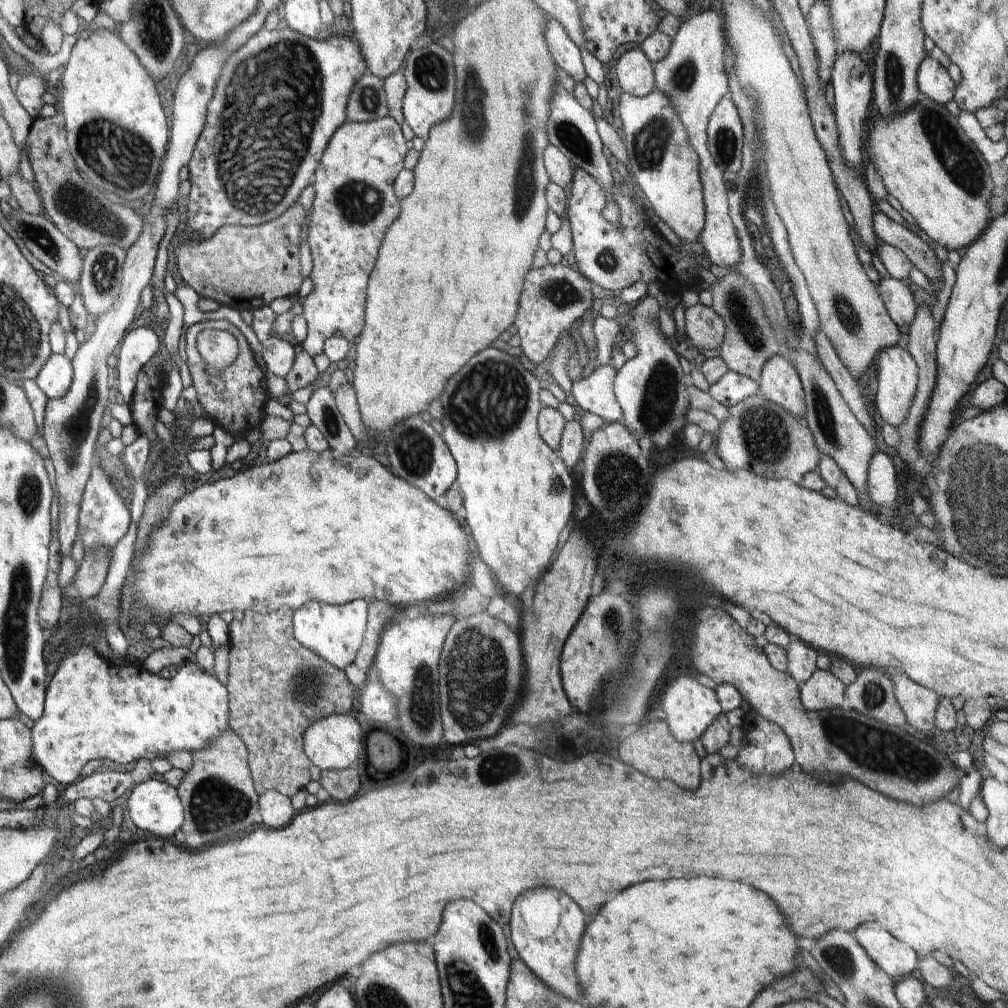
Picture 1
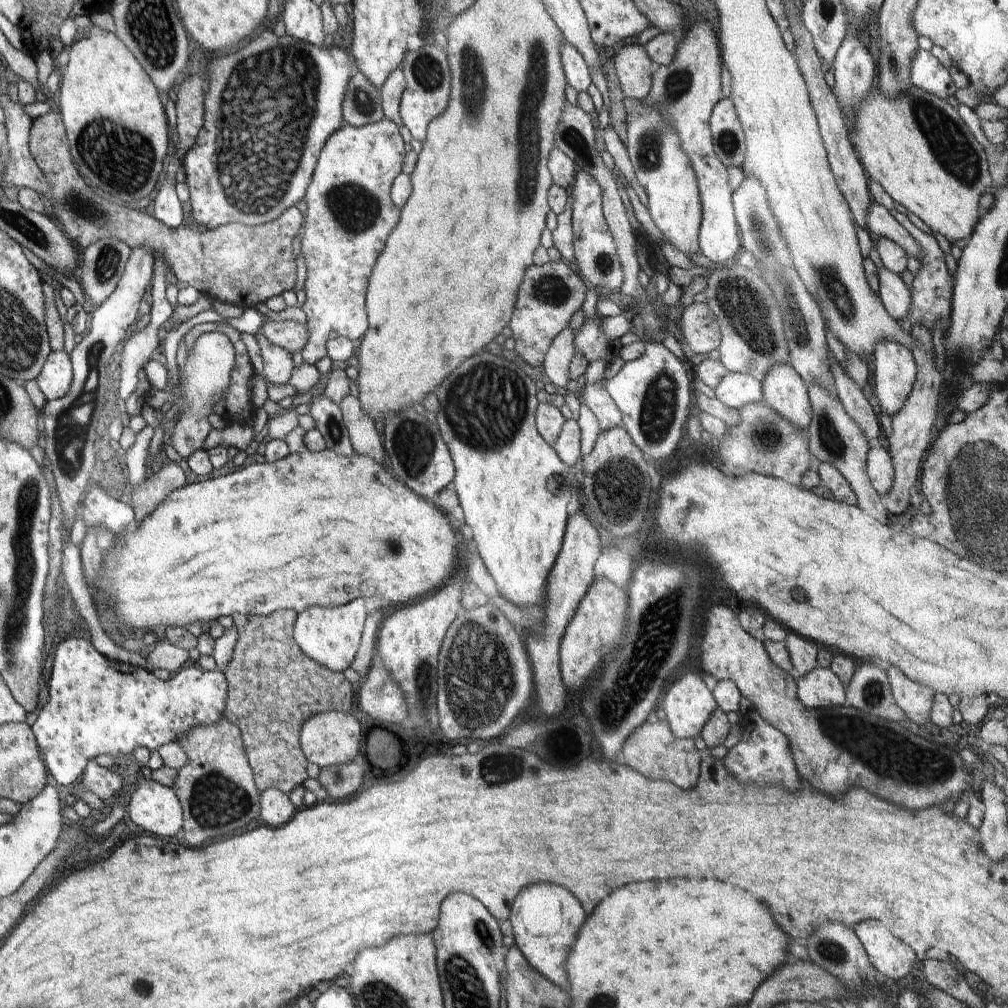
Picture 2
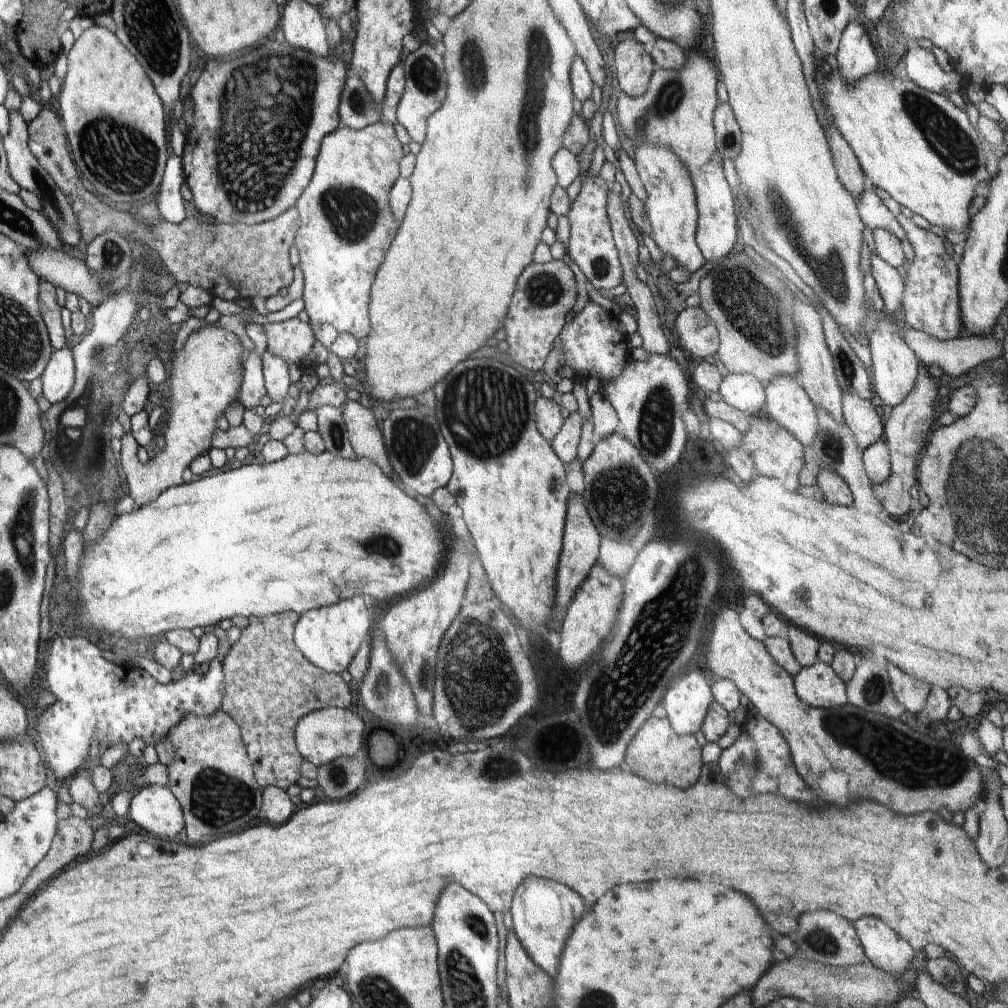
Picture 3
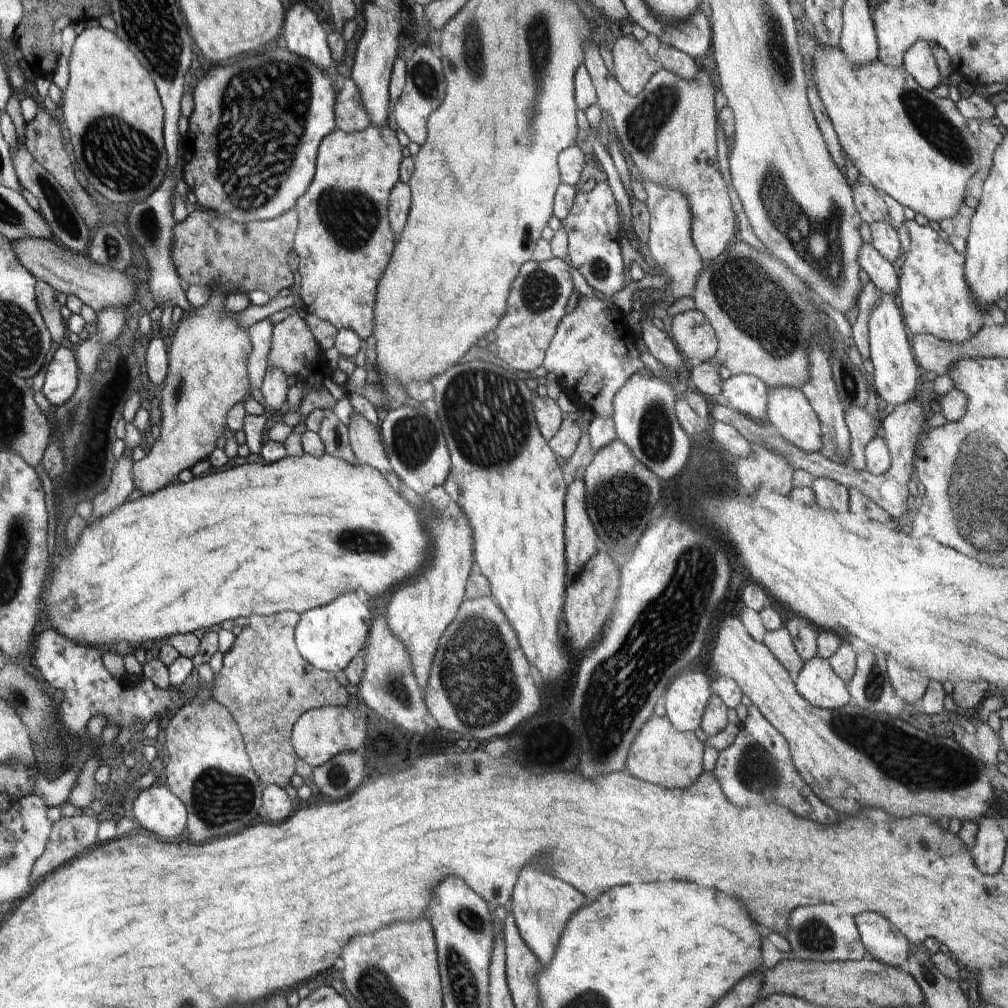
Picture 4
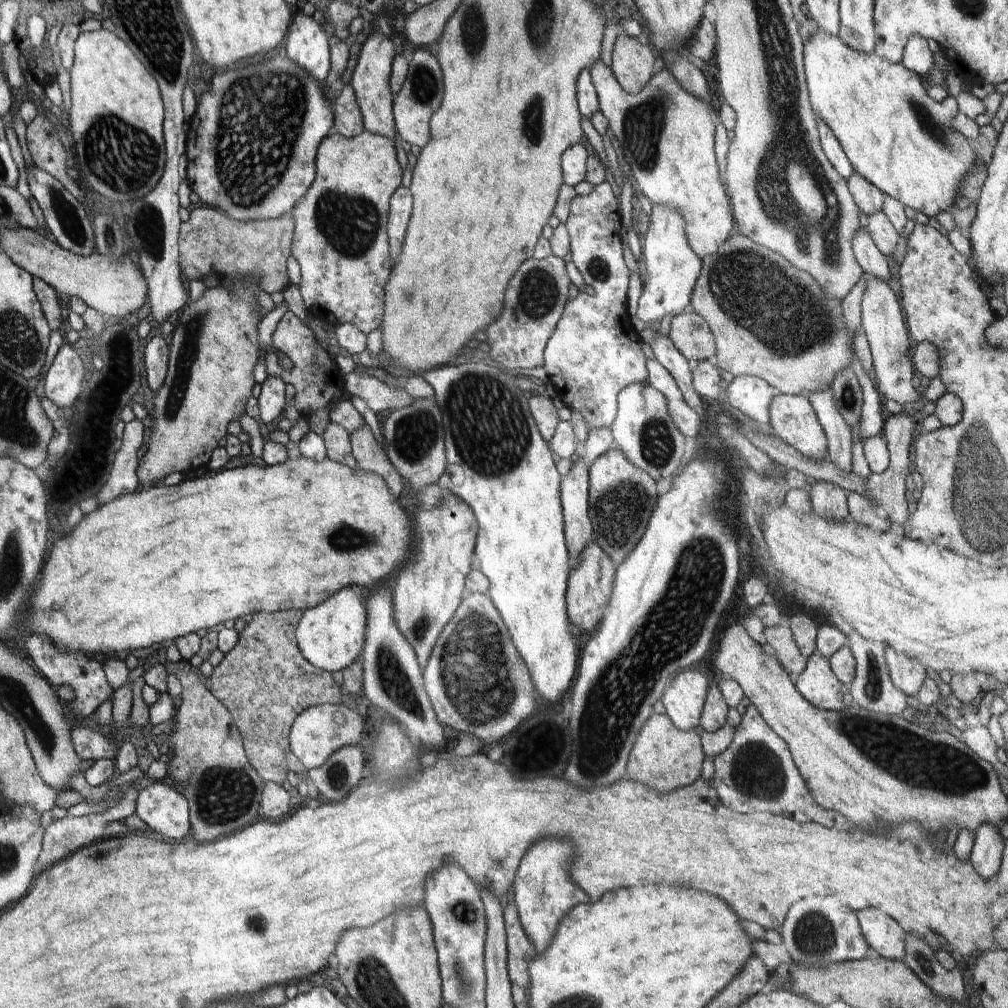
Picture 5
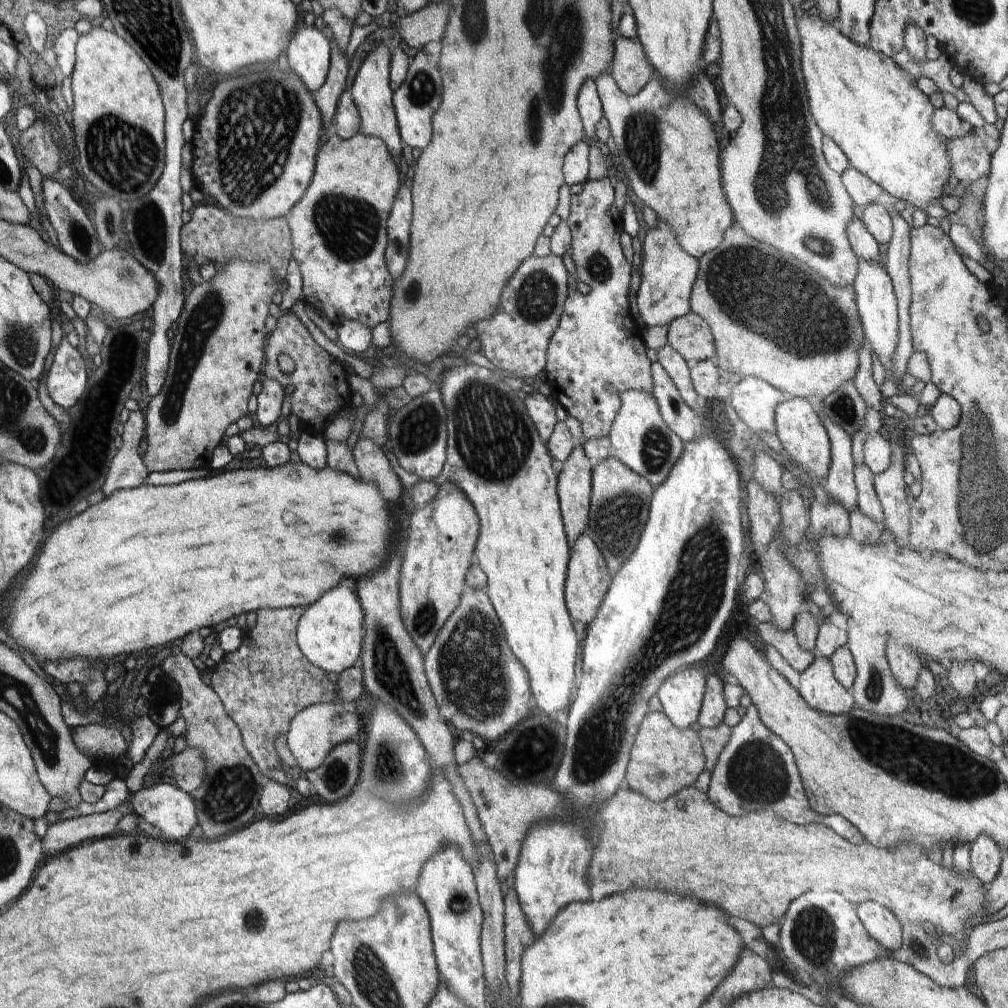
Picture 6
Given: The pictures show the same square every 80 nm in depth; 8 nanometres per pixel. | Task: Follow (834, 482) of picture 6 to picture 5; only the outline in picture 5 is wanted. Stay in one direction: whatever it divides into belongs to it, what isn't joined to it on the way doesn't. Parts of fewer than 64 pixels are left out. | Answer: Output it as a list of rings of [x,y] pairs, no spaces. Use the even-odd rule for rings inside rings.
[[[831,384],[814,392],[807,392],[806,398],[812,404],[818,422],[827,436],[828,458],[845,473],[852,471],[851,428],[836,408]]]

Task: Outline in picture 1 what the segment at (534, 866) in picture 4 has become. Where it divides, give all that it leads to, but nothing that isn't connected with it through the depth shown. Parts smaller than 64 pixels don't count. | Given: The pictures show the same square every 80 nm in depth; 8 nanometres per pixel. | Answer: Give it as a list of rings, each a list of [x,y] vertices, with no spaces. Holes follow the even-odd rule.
[[[534,888],[520,894],[514,902],[511,911],[510,928],[512,929],[512,944],[518,951],[520,960],[544,982],[551,990],[560,996],[583,1002],[584,992],[576,974],[576,954],[582,941],[582,934],[587,923],[580,906],[552,888]]]

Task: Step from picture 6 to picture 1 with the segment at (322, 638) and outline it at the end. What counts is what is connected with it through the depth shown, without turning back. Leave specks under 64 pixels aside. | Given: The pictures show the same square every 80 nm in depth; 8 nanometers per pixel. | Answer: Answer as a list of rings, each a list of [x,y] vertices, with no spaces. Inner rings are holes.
[[[357,599],[344,605],[328,605],[324,602],[308,602],[293,612],[293,636],[310,652],[318,654],[334,668],[344,671],[354,663],[364,641],[367,628],[368,602]]]

